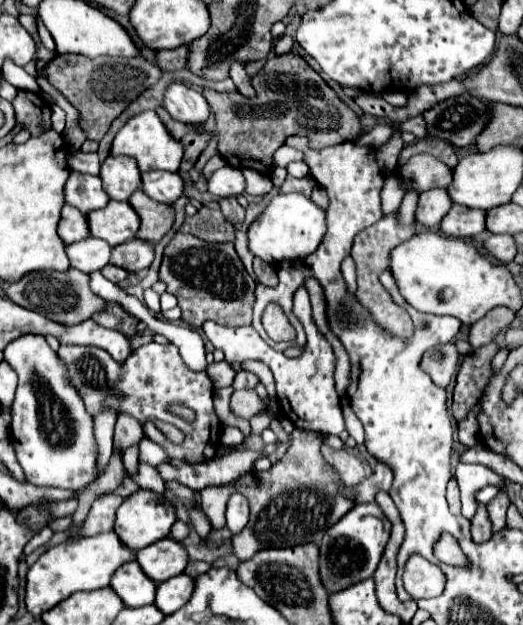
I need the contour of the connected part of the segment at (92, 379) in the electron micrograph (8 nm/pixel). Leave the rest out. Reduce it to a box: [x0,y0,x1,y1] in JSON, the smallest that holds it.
[57,341,219,465]

